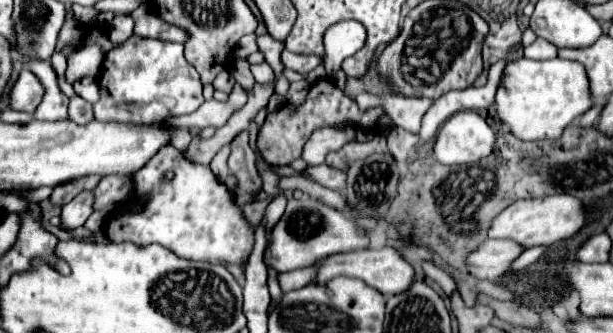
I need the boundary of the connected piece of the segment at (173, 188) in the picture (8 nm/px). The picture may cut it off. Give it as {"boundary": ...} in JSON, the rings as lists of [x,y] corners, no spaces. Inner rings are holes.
{"boundary":[[[173,145],[155,153],[155,157],[133,175],[135,195],[149,193],[151,199],[139,211],[117,211],[111,215],[107,235],[111,241],[131,241],[135,245],[159,243],[183,259],[199,259],[209,263],[241,265],[253,249],[255,229],[243,219],[231,191],[217,181],[207,165],[187,161]],[[165,171],[173,171],[173,179],[165,179]]]}

